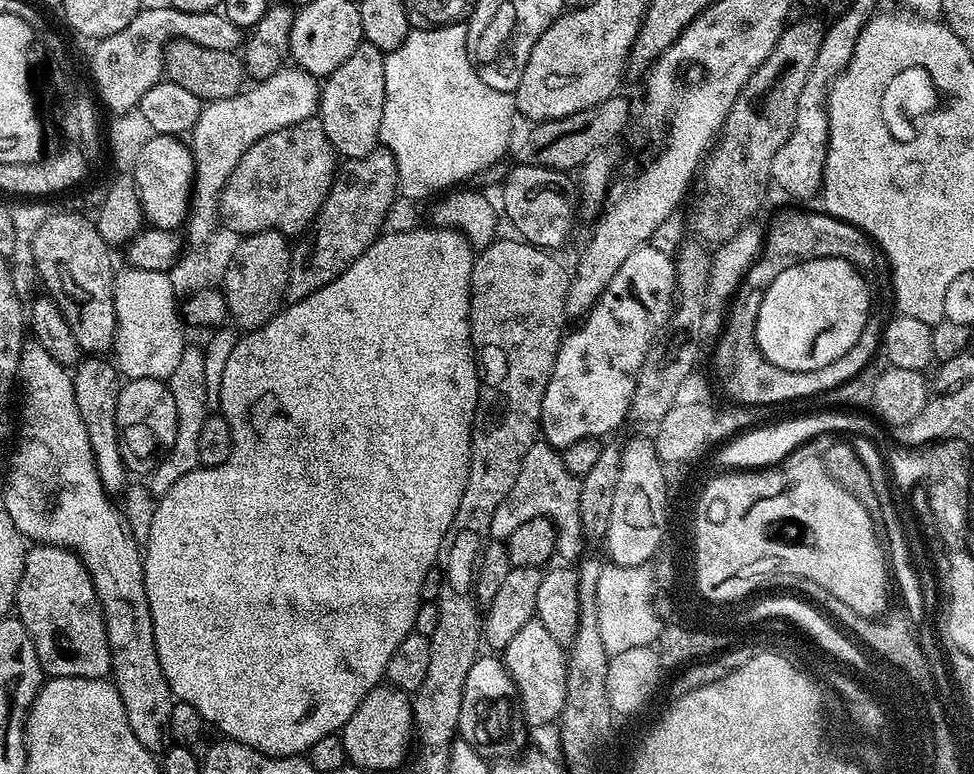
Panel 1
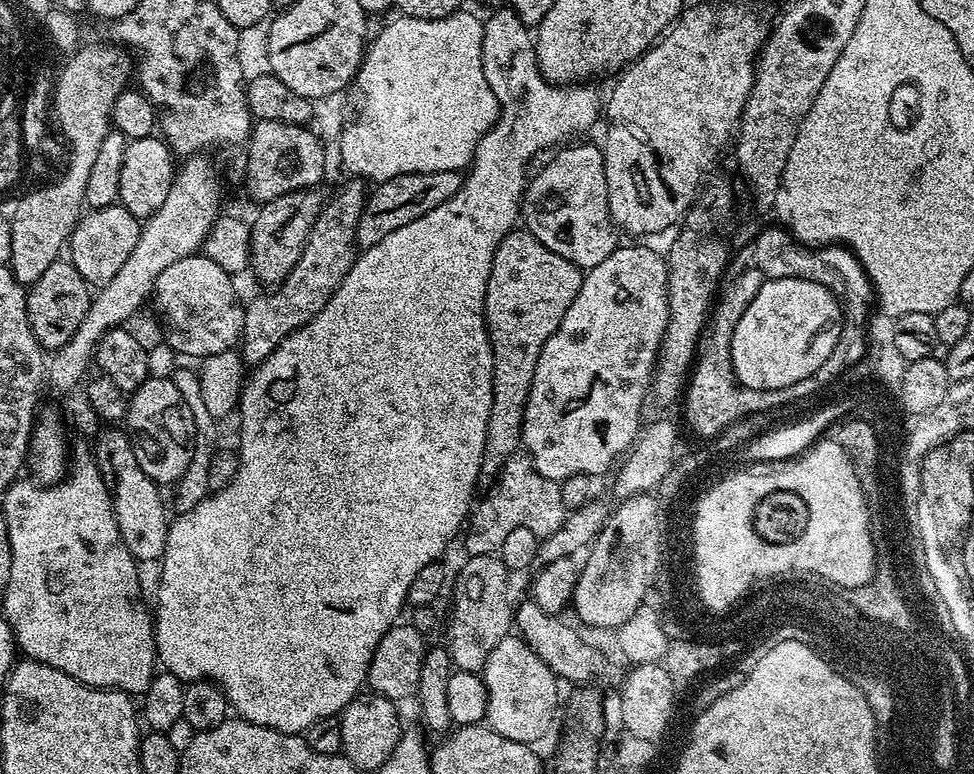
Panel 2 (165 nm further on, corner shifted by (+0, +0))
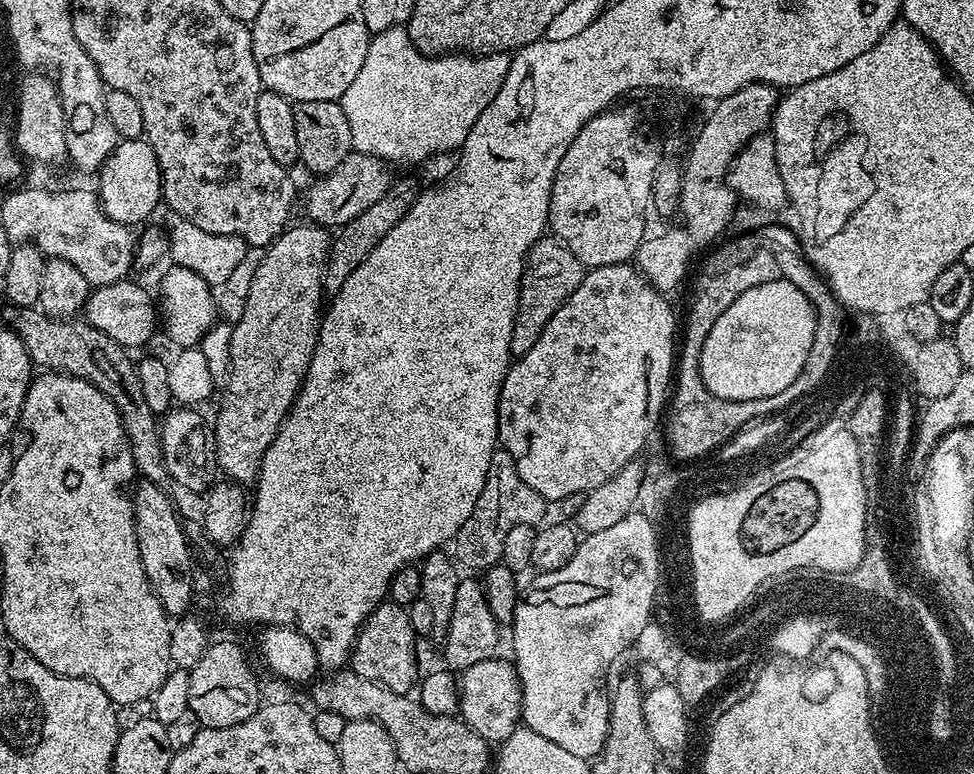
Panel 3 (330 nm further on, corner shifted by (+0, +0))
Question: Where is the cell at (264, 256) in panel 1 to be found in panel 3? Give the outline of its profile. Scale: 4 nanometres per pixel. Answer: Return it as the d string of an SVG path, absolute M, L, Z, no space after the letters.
M352 151L334 170L330 170L328 175L313 179L308 193L305 196L303 193L302 204L304 200L304 208L312 219L309 221L316 226L327 226L332 230L341 229L390 190L394 181L391 171L393 172L393 169L378 157Z

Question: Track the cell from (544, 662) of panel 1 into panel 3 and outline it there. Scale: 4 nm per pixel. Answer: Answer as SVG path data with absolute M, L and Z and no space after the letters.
M493 658L477 662L459 673L458 683L460 685L458 715L466 726L470 726L470 730L474 730L474 734L489 742L503 742L521 727L522 690L515 663L511 659Z

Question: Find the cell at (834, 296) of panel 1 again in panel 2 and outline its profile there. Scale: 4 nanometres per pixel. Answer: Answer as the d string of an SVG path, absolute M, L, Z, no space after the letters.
M802 278L765 279L762 290L758 290L758 294L754 294L754 298L745 303L744 313L741 314L734 326L734 334L732 335L732 369L736 375L736 381L750 390L778 390L780 387L792 386L794 382L802 381L807 376L814 374L826 361L826 358L830 357L830 352L838 346L841 321L842 305L838 297L829 288L819 284L817 280L803 280Z

